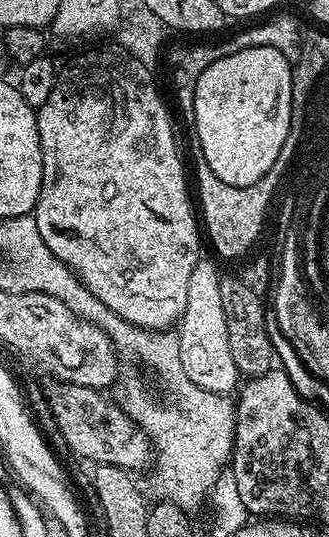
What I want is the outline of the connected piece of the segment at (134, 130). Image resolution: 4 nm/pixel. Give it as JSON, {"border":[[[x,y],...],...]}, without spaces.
{"border":[[[109,52],[96,55],[88,63],[78,64],[70,73],[56,79],[54,92],[50,92],[46,104],[36,110],[36,127],[42,148],[42,184],[34,217],[42,240],[46,240],[46,248],[50,248],[50,252],[54,252],[54,256],[58,256],[62,264],[73,270],[84,283],[84,287],[94,296],[98,296],[98,300],[102,300],[102,304],[106,304],[110,312],[144,330],[167,330],[179,323],[186,308],[186,287],[190,284],[190,272],[194,272],[194,264],[198,264],[202,257],[202,226],[194,209],[190,178],[189,175],[188,178],[184,175],[184,162],[180,159],[179,148],[176,147],[172,118],[168,115],[167,104],[160,99],[160,90],[156,87],[152,75],[154,74],[151,69],[141,69],[132,58]]]}

